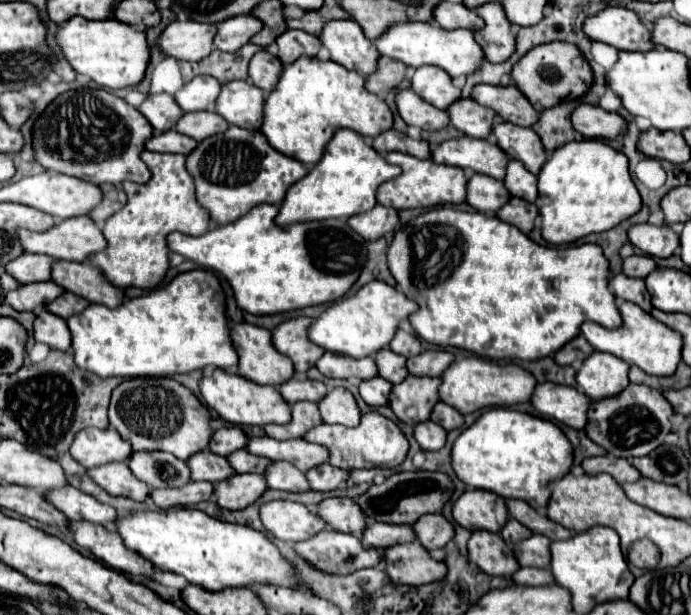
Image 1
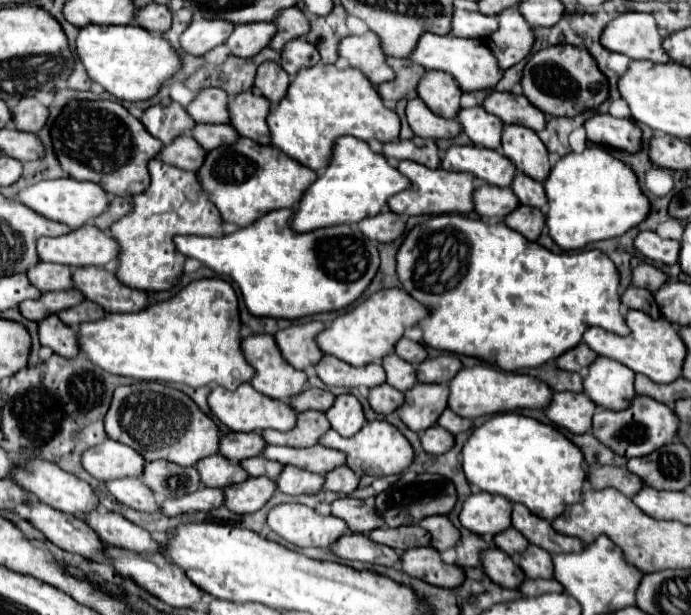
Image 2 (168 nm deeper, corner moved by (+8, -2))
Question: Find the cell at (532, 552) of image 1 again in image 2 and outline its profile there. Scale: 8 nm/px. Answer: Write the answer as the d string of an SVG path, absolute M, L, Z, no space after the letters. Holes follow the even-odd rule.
M528 546L524 554L518 556L518 566L528 578L552 578L552 556L540 546Z

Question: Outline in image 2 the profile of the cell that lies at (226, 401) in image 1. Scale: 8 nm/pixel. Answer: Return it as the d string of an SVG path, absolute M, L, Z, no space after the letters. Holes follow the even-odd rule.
M248 382L238 386L234 392L230 392L222 386L214 386L212 392L208 394L208 406L210 406L212 414L234 432L260 432L266 428L276 428L280 432L286 432L296 424L296 410L290 404L286 404L282 400L272 400L272 398L256 392Z

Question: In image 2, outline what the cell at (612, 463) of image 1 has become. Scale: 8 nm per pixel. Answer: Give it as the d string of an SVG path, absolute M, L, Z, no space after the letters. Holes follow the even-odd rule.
M594 466L588 472L588 482L594 490L616 488L628 498L632 498L636 494L636 490L640 490L644 486L644 482L640 478L636 478L636 474L632 474L624 466Z

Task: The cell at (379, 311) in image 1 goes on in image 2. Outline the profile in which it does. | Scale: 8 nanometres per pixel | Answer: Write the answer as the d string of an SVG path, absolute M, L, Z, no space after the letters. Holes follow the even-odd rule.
M402 288L378 290L376 294L368 296L364 302L352 306L348 312L338 314L316 336L316 344L324 354L336 356L352 366L364 366L382 360L394 348L396 340L402 338L402 332L406 328L416 326L424 316L428 316L428 310L412 296L408 296Z

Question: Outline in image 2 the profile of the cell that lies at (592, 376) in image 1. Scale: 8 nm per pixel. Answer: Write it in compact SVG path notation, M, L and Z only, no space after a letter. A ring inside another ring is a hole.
M598 356L588 366L588 376L582 380L584 394L598 406L608 410L624 410L634 392L634 372L620 362Z

